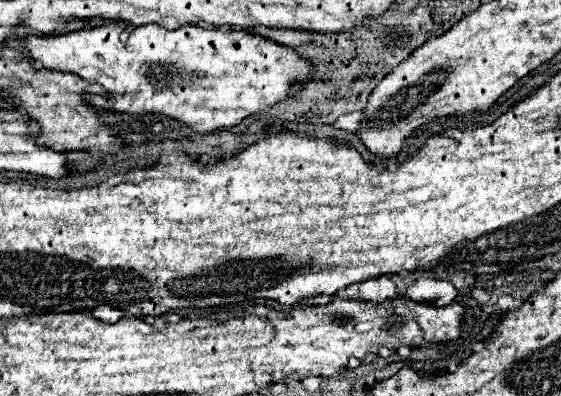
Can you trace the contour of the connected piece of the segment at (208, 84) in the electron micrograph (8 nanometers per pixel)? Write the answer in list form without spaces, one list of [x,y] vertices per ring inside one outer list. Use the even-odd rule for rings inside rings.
[[[109,21],[105,25],[69,33],[51,35],[27,35],[17,39],[33,61],[43,63],[47,69],[69,71],[83,77],[89,83],[99,83],[107,95],[85,95],[85,101],[95,109],[125,111],[129,115],[143,113],[163,113],[187,123],[193,131],[211,133],[217,129],[235,127],[241,119],[273,107],[277,101],[285,99],[293,85],[307,81],[309,63],[301,59],[293,49],[277,45],[271,39],[251,35],[247,31],[231,29],[203,29],[197,25],[183,25],[179,29],[165,29],[157,23],[141,25],[129,31],[127,41],[121,41],[121,33],[129,29],[127,23]]]

